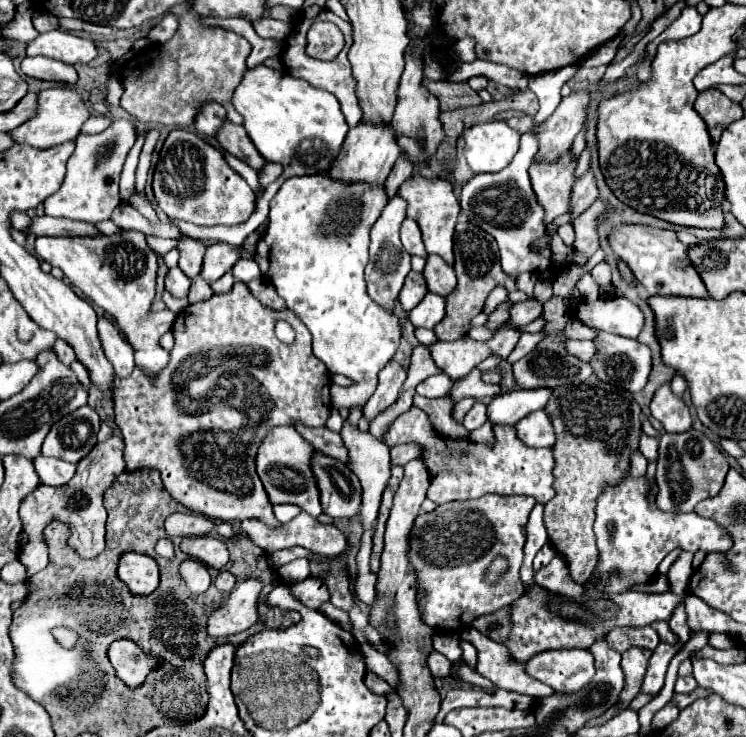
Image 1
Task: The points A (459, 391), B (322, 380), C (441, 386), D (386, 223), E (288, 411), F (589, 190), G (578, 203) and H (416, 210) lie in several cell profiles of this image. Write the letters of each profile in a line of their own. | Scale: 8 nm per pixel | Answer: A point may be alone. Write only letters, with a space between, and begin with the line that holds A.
A
B E
C
D
F G
H

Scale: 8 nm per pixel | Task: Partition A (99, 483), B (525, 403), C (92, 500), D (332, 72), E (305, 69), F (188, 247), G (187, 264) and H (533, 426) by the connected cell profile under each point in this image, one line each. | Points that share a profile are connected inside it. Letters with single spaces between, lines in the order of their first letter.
A C
B
D E
F G
H

